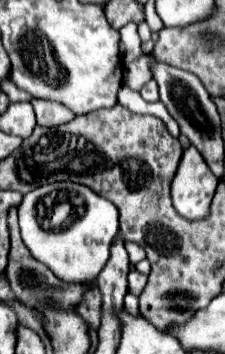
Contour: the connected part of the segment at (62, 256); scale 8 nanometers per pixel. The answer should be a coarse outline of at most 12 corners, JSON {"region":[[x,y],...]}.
{"region":[[72,182],[28,192],[30,254],[72,284],[96,280],[118,208]]}

